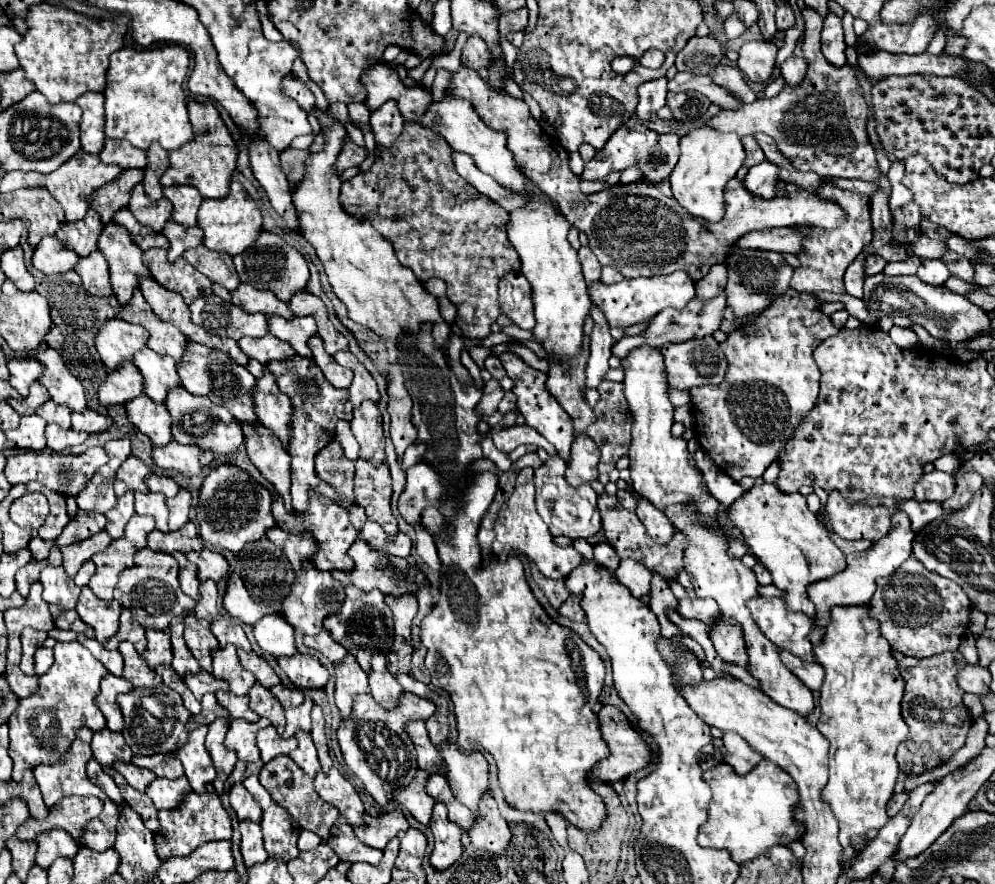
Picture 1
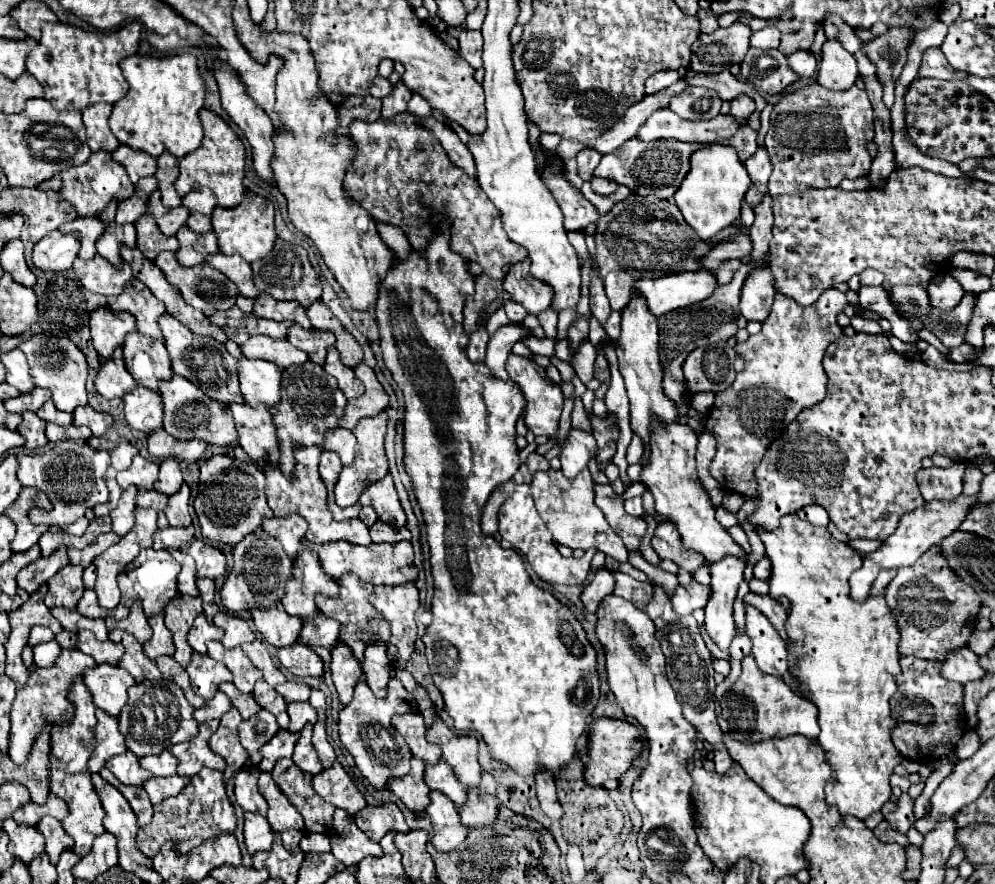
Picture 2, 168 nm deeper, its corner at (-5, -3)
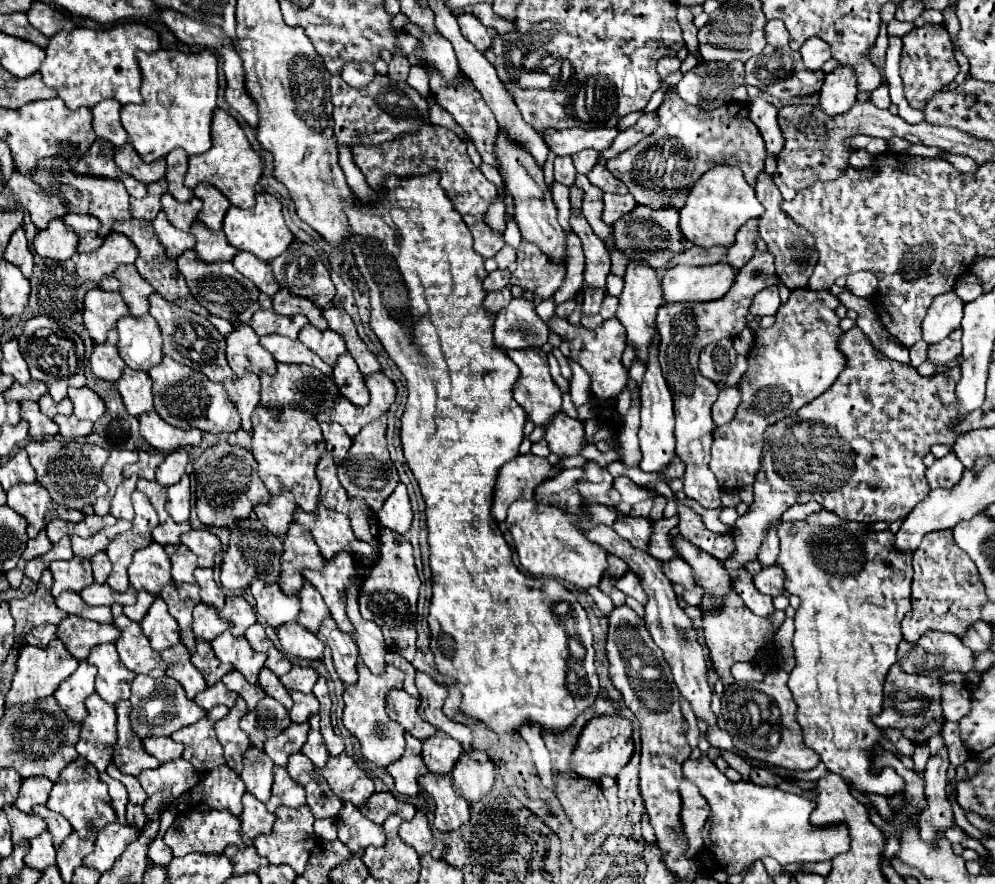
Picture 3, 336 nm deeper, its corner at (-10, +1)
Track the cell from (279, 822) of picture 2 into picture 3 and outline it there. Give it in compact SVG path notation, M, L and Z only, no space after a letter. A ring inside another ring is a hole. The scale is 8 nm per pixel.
M275 766L275 782L273 782L273 792L267 802L269 812L275 812L277 806L289 806L289 808L299 808L305 804L305 788L297 784L293 778L287 776L287 768Z

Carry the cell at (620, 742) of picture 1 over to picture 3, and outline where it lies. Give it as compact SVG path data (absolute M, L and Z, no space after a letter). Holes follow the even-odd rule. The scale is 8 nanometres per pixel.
M597 716L591 718L575 744L573 756L571 756L571 770L589 780L601 780L603 776L617 776L619 770L631 760L633 756L633 738L631 738L631 722L621 716Z

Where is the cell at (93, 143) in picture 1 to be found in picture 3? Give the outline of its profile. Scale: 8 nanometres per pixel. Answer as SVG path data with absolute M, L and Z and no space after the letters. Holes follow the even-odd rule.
M101 100L93 108L93 130L99 138L111 142L113 146L123 146L127 142L127 132L121 126L121 104L117 100Z

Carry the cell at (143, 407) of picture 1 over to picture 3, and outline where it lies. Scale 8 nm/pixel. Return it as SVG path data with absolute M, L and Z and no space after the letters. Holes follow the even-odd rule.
M125 366L125 372L121 374L121 380L117 380L117 390L121 394L121 400L131 416L141 416L149 410L153 410L153 394L147 372L137 372Z

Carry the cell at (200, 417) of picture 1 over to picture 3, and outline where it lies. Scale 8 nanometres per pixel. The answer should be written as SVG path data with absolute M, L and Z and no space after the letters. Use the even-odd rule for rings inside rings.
M163 356L161 364L153 366L147 374L153 380L155 412L167 424L181 428L181 430L197 428L201 432L211 432L211 434L235 432L239 428L237 408L229 400L229 394L225 392L221 382L213 382L207 376L201 376L201 372L185 364L179 364L169 356Z

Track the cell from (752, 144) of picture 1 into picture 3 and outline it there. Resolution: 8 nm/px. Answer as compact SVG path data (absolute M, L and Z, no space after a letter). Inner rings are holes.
M763 172L757 178L757 186L755 186L755 194L757 200L763 204L765 212L759 218L759 232L763 242L767 244L767 250L773 254L775 258L775 266L777 266L777 274L781 284L785 284L789 290L797 290L797 288L805 288L809 282L809 276L813 274L813 268L817 264L817 250L813 244L813 236L809 236L809 232L795 224L789 216L785 216L785 212L779 208L781 204L781 192L775 186L775 182Z

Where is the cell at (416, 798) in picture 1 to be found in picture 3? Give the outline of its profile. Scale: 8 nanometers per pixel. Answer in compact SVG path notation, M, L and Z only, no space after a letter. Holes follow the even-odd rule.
M405 732L405 752L403 752L401 760L389 764L387 772L393 776L395 788L399 794L415 796L419 792L417 778L427 772L425 762L421 760L421 740L417 740L415 736L409 736L409 732Z

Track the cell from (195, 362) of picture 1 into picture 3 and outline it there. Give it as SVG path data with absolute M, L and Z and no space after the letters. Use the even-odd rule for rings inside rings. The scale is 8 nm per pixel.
M153 292L153 296L149 296L149 314L157 320L157 324L161 328L165 356L171 356L179 362L197 366L197 370L201 370L209 380L215 380L215 382L223 382L227 378L231 378L231 380L237 378L225 360L225 336L219 334L219 330L207 318L193 314L193 312L183 314L181 306L167 302L157 292Z

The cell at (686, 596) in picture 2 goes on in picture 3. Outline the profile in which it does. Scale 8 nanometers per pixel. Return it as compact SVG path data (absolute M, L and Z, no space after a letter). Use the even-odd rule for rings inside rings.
M675 556L673 560L669 560L669 564L663 564L661 566L665 576L673 582L673 584L681 584L685 590L691 590L695 588L695 580L691 576L691 568L685 560L681 560L679 556Z

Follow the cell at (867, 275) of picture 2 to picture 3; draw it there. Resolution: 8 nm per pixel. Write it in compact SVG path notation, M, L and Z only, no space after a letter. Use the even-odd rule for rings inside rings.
M869 270L847 276L847 290L859 298L869 298L877 292L877 276Z

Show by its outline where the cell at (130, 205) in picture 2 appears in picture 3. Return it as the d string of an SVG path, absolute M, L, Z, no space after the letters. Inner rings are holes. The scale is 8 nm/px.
M163 178L161 182L155 182L155 184L149 184L147 186L147 196L137 200L137 198L131 198L131 208L129 212L133 212L133 218L143 218L143 220L153 220L159 210L161 210L161 196L167 192L167 180Z

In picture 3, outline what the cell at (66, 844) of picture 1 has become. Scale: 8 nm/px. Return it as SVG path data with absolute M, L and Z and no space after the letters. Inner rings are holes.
M37 806L37 808L33 808L33 814L41 816L41 818L47 822L47 828L49 828L49 832L51 832L51 836L53 836L53 844L55 844L55 846L59 846L59 844L71 834L71 830L73 830L71 824L69 824L65 818L61 818L59 814L51 812L49 808Z

